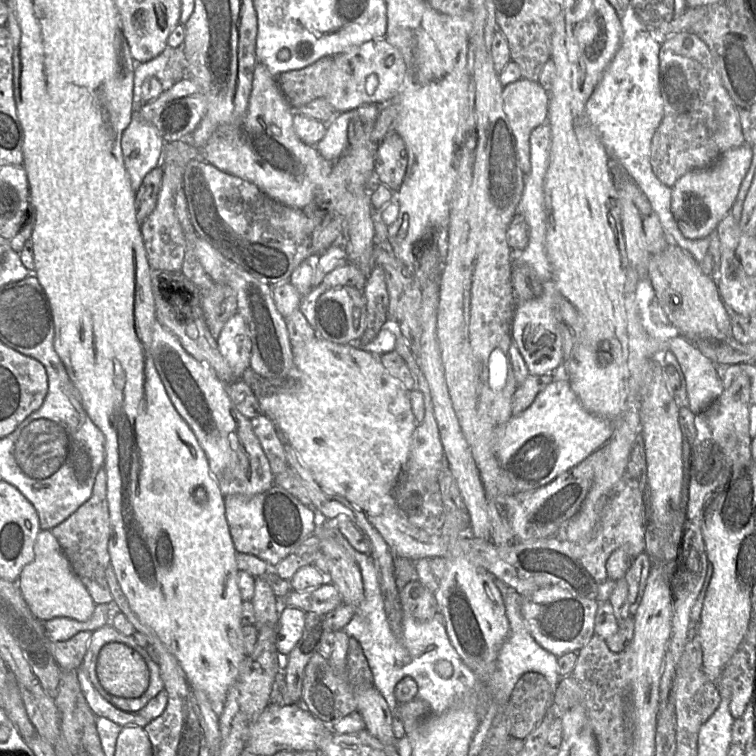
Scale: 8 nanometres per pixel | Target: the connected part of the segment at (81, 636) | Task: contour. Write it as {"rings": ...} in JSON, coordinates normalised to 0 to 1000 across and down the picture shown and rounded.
{"rings":[[[107,835],[90,847],[69,849],[65,847],[65,860],[81,886],[101,886],[108,877],[118,845],[119,835]]]}

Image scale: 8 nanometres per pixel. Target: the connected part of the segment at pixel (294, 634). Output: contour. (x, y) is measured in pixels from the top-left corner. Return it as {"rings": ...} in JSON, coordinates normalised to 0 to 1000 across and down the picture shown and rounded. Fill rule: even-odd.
{"rings":[[[372,803],[366,827],[366,861],[378,869],[396,848],[403,824],[403,810],[396,804]]]}

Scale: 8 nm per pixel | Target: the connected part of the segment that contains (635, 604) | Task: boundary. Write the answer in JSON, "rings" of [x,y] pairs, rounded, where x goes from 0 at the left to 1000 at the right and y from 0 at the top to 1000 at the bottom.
{"rings":[[[851,729],[837,739],[827,761],[831,772],[832,810],[836,817],[848,798],[862,747],[860,735]]]}

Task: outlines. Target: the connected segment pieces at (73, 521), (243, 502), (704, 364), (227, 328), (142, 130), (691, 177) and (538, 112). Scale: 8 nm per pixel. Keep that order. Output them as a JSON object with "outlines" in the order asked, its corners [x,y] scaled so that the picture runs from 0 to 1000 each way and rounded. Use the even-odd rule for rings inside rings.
{"outlines":[[[[135,618],[126,632],[119,659],[108,667],[87,689],[67,700],[89,737],[97,755],[107,767],[123,796],[143,799],[148,788],[140,769],[140,753],[146,746],[143,717],[146,712],[146,688],[142,665],[142,628]]],[[[362,640],[351,651],[335,655],[304,655],[296,659],[298,683],[313,731],[333,733],[364,751],[418,700],[421,681],[376,646]]],[[[903,444],[886,448],[882,462],[894,471],[906,496],[910,540],[919,549],[926,548],[958,517],[948,484],[929,470],[915,451]]],[[[315,413],[295,431],[288,459],[312,500],[317,501],[323,491],[331,487],[333,452],[329,434]]],[[[179,142],[160,183],[163,212],[177,254],[201,224],[213,220],[217,189],[208,171],[188,157]]],[[[984,189],[975,196],[960,200],[939,221],[914,225],[897,237],[893,245],[888,249],[888,279],[898,303],[907,315],[937,315],[944,306],[947,306],[950,296],[962,283],[966,282],[971,267],[974,266],[979,245],[987,233],[995,214],[995,206],[995,193]]],[[[689,103],[673,110],[665,116],[667,147],[673,157],[677,175],[683,187],[685,210],[694,230],[700,229],[701,218],[701,179],[713,165],[724,161],[726,123],[710,107]]]]}

